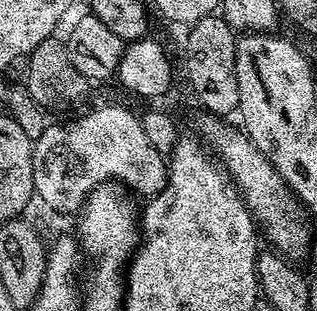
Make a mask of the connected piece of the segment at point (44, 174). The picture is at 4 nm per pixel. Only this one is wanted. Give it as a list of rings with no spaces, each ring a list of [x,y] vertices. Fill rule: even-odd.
[[[98,106],[95,110],[64,123],[63,126],[47,125],[46,131],[39,139],[34,140],[33,144],[34,193],[37,201],[42,201],[48,209],[55,210],[58,214],[73,215],[101,182],[121,182],[135,195],[146,194],[145,196],[159,194],[166,183],[167,159],[160,152],[156,152],[152,144],[146,142],[139,115],[134,115],[122,106]]]

